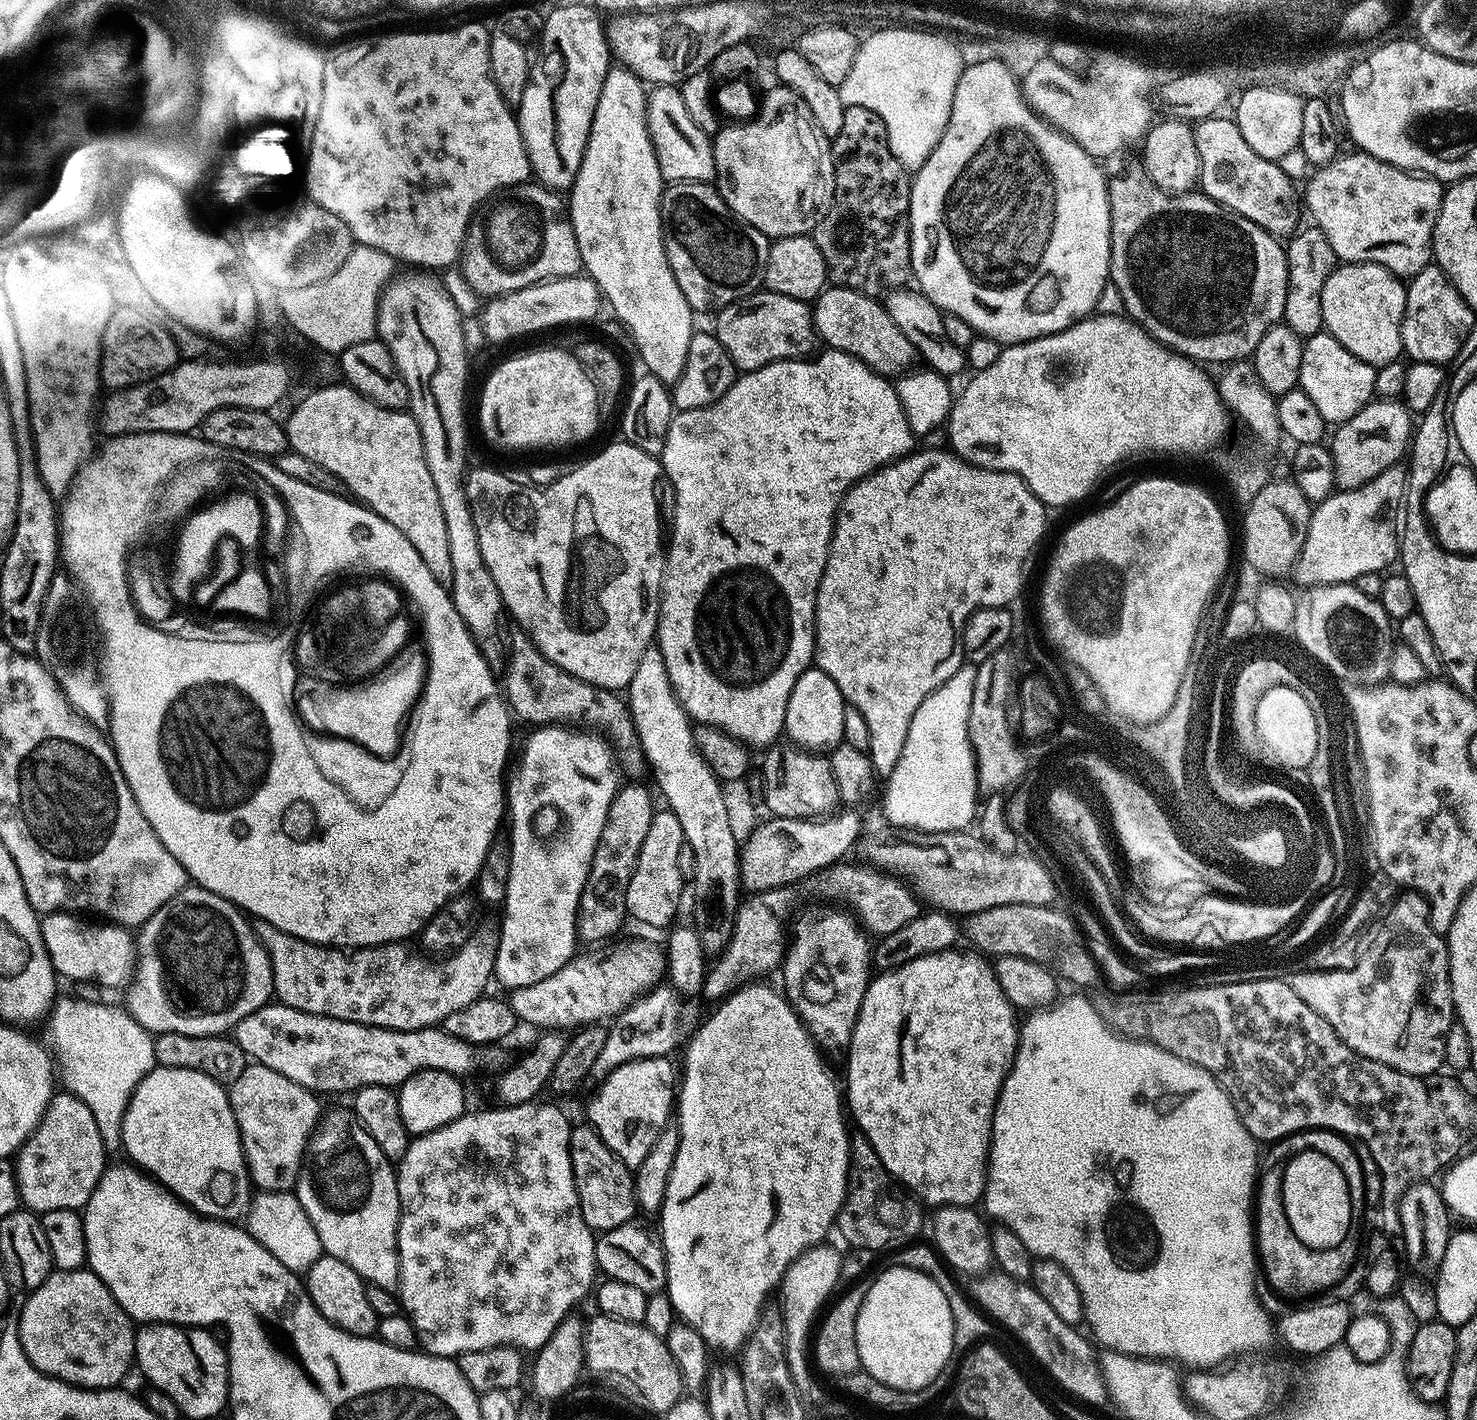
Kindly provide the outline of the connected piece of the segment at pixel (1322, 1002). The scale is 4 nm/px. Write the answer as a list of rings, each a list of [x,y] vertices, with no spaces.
[[[1393,903],[1391,905],[1393,908],[1390,909],[1389,912],[1387,909],[1387,911],[1383,913],[1378,927],[1371,933],[1366,947],[1359,953],[1357,962],[1352,968],[1333,968],[1331,971],[1294,972],[1287,977],[1287,982],[1290,986],[1290,990],[1294,990],[1294,994],[1298,994],[1298,998],[1302,998],[1302,1002],[1306,1002],[1306,1006],[1310,1006],[1310,1010],[1314,1010],[1318,1013],[1318,1015],[1331,1026],[1334,1030],[1334,1034],[1338,1036],[1341,1042],[1346,1046],[1350,1046],[1350,1050],[1354,1050],[1360,1056],[1370,1058],[1374,1062],[1382,1062],[1394,1070],[1405,1072],[1411,1076],[1431,1076],[1439,1073],[1444,1064],[1444,1039],[1450,1030],[1450,1026],[1454,1022],[1452,983],[1450,982],[1450,974],[1448,973],[1448,946],[1445,937],[1441,935],[1441,933],[1435,932],[1433,928],[1429,926],[1428,917],[1421,909],[1419,912],[1412,904],[1395,904],[1396,903]]]

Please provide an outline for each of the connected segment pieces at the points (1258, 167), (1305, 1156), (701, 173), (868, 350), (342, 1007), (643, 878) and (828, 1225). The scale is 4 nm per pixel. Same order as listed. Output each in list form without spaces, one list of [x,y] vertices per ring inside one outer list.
[[[1220,114],[1209,116],[1207,120],[1199,121],[1193,131],[1200,159],[1199,191],[1224,205],[1227,211],[1265,228],[1273,236],[1291,237],[1301,223],[1302,204],[1298,199],[1298,188],[1296,192],[1291,178],[1280,169],[1277,161],[1262,158],[1262,154],[1250,150],[1235,119],[1223,120],[1222,117]]]
[[[1302,1152],[1291,1157],[1290,1162],[1283,1165],[1283,1171],[1282,1194],[1286,1217],[1290,1219],[1290,1228],[1301,1242],[1312,1249],[1329,1248],[1348,1238],[1348,1191],[1346,1178],[1342,1178],[1338,1166],[1317,1152]]]
[[[657,84],[647,93],[647,97],[648,133],[664,181],[673,184],[707,184],[715,181],[716,163],[712,153],[712,140],[709,133],[702,131],[698,122],[690,118],[690,113],[686,111],[686,102],[682,102],[679,87],[674,84]]]
[[[831,285],[813,301],[812,309],[812,324],[817,337],[823,343],[825,341],[827,347],[858,357],[881,375],[892,376],[911,365],[910,356],[915,353],[915,348],[902,330],[893,324],[887,307],[875,297],[844,285]]]
[[[256,920],[256,936],[263,944],[272,967],[272,991],[279,1003],[306,1014],[338,1018],[409,1032],[443,1025],[444,1019],[462,1006],[481,999],[488,979],[496,971],[497,929],[473,931],[465,944],[434,968],[415,968],[408,961],[403,943],[380,944],[377,948],[341,950],[327,944],[311,944],[278,930],[270,922]]]
[[[667,810],[653,811],[650,831],[642,841],[642,850],[630,878],[630,887],[626,890],[628,916],[640,924],[649,924],[652,928],[667,929],[673,923],[679,898],[686,888],[685,877],[678,870],[678,850],[684,845],[682,826],[674,813]]]
[[[760,983],[742,984],[735,992],[719,1001],[713,1007],[716,1009],[709,1014],[708,1021],[693,1034],[692,1041],[684,1052],[684,1072],[682,1068],[682,1079],[678,1084],[678,1154],[674,1158],[664,1203],[660,1205],[658,1213],[658,1239],[664,1250],[666,1294],[677,1317],[698,1333],[709,1349],[721,1348],[724,1352],[736,1353],[744,1348],[761,1323],[760,1311],[763,1310],[768,1295],[771,1292],[773,1295],[779,1289],[788,1267],[808,1248],[814,1248],[829,1239],[828,1231],[833,1231],[836,1217],[840,1215],[840,1208],[848,1196],[848,1167],[852,1162],[846,1104],[842,1099],[841,1085],[840,1088],[836,1085],[836,1076],[824,1061],[825,1053],[808,1032],[808,1027],[801,1022],[796,1009],[788,1003],[783,991],[776,989],[775,992],[770,985]]]

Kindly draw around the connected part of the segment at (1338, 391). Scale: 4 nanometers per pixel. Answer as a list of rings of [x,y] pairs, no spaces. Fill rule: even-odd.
[[[1322,330],[1316,336],[1304,340],[1298,387],[1310,394],[1318,414],[1322,414],[1325,425],[1339,426],[1354,418],[1354,414],[1358,414],[1358,410],[1362,410],[1373,399],[1376,390],[1376,369],[1362,362],[1362,358],[1354,358],[1354,354],[1350,354],[1350,350],[1342,346],[1342,342]]]

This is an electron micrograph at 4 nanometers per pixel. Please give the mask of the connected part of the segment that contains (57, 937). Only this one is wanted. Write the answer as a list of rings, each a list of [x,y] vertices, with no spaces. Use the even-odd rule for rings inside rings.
[[[68,910],[47,913],[41,919],[43,942],[52,967],[71,982],[91,982],[97,986],[120,988],[133,979],[138,965],[138,944],[129,929],[111,922],[87,924]]]

